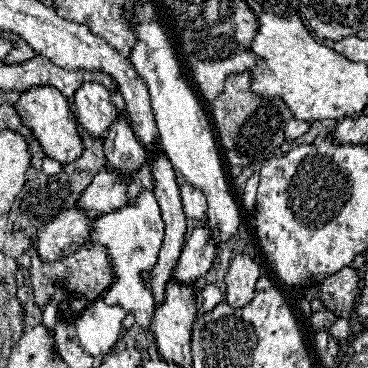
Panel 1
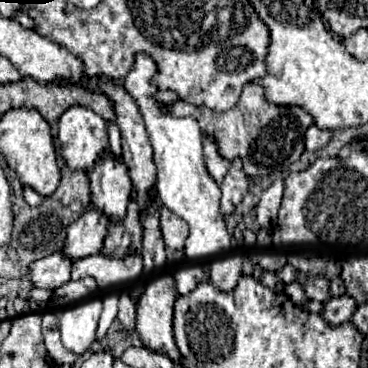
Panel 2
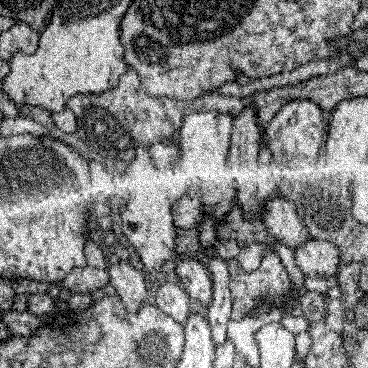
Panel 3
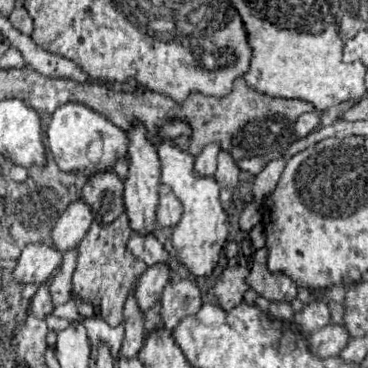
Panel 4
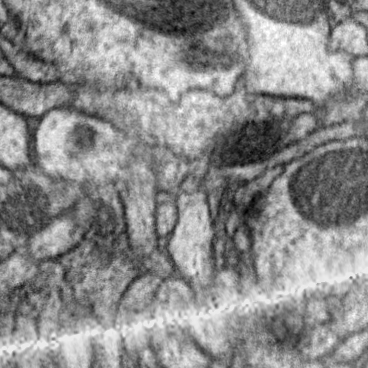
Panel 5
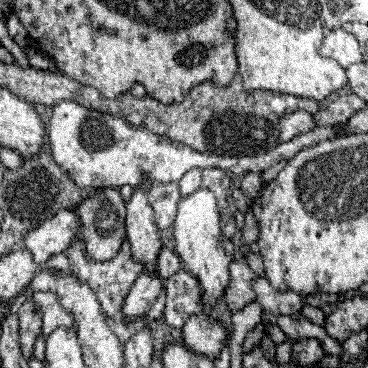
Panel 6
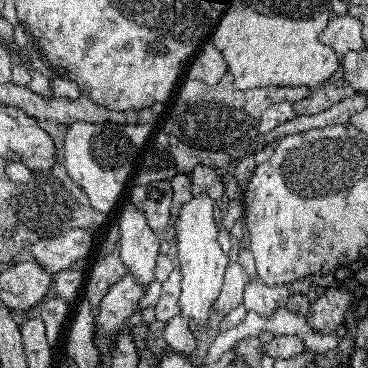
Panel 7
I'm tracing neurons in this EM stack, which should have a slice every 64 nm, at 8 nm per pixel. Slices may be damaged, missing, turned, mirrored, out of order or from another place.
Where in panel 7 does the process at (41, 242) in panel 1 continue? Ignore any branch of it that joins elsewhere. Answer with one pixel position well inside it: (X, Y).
(24, 285)

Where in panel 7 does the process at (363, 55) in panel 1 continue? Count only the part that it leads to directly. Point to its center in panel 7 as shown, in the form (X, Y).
(344, 33)

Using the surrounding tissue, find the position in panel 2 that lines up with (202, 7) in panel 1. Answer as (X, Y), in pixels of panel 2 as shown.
(228, 15)

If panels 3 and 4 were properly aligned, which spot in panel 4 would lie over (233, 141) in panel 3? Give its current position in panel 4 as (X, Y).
(149, 140)

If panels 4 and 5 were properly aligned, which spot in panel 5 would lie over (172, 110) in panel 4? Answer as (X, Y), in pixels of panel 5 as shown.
(168, 107)

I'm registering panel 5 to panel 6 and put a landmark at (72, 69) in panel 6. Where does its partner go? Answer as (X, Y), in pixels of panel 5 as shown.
(69, 78)

